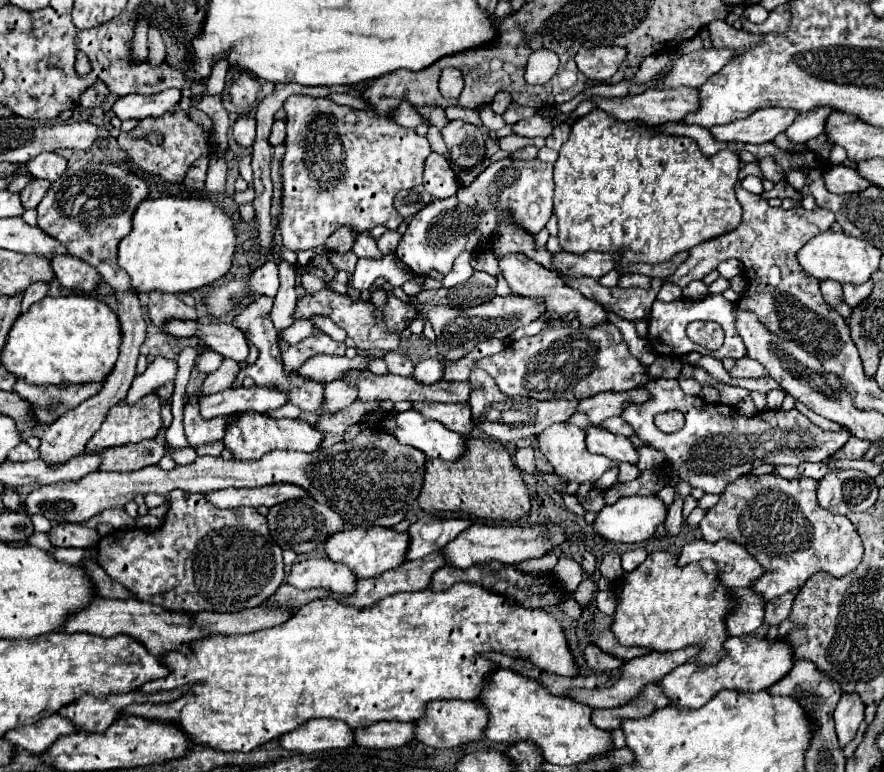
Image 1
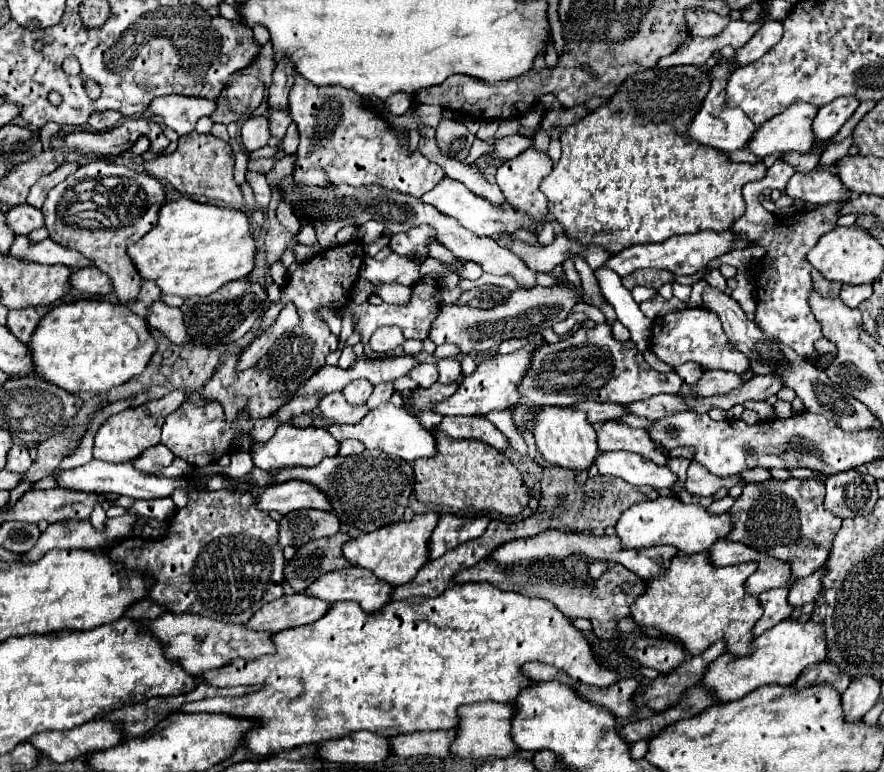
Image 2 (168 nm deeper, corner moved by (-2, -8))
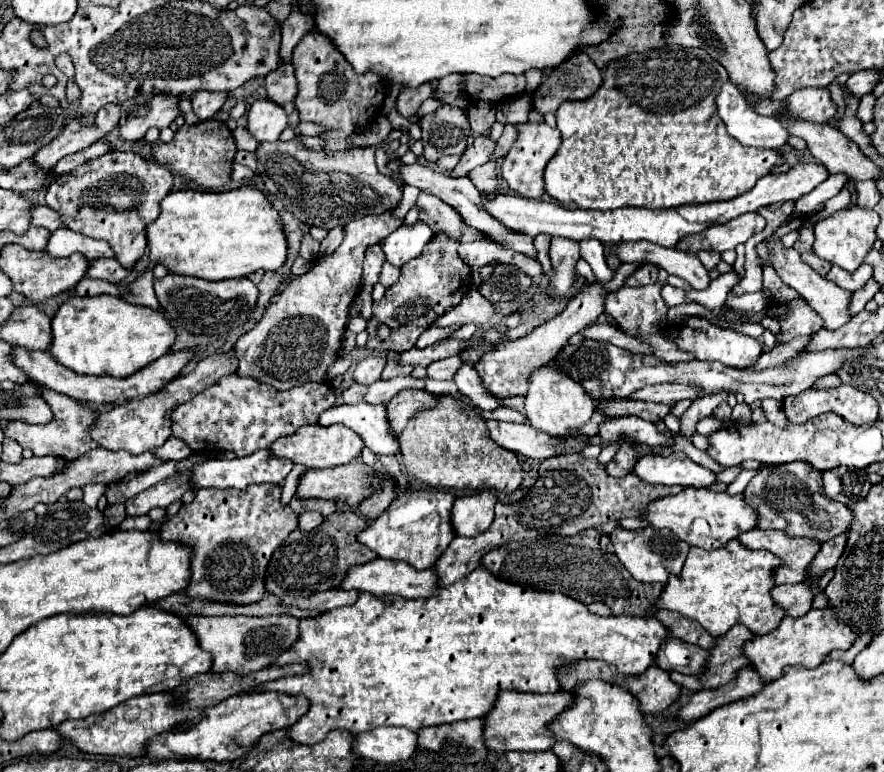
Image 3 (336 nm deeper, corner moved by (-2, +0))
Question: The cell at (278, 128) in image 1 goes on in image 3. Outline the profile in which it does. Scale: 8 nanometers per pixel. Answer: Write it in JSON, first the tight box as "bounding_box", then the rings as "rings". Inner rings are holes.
{"bounding_box":[264,64,296,108],"rings":[[[280,64],[274,72],[264,78],[264,82],[268,98],[280,106],[290,108],[296,96],[296,76],[292,64]]]}

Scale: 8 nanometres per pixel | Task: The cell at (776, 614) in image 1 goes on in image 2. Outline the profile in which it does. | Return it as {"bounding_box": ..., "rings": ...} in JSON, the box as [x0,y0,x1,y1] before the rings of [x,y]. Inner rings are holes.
{"bounding_box":[788,564,826,608],"rings":[[[826,564],[822,568],[818,568],[814,574],[810,574],[808,578],[802,578],[802,580],[794,582],[790,586],[790,596],[788,596],[790,604],[794,608],[800,608],[800,606],[816,600],[816,596],[822,590],[822,578],[824,578],[824,574],[826,574]]]}

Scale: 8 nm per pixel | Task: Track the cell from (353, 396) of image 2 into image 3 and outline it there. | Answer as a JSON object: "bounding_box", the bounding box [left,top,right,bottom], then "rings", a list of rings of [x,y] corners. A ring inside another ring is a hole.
{"bounding_box":[354,356,386,384],"rings":[[[380,356],[364,358],[354,370],[354,380],[358,384],[374,384],[376,380],[380,380],[384,366],[386,366],[386,358],[380,358]]]}

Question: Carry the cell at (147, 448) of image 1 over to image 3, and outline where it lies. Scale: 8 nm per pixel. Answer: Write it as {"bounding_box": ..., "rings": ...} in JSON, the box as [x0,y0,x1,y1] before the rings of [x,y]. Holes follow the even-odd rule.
{"bounding_box":[154,438,192,460],"rings":[[[168,438],[160,448],[154,450],[154,454],[160,460],[184,460],[186,456],[192,454],[192,450],[178,438]]]}

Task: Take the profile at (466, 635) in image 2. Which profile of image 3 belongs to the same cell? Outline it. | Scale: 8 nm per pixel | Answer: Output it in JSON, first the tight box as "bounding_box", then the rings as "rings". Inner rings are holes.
{"bounding_box":[252,566,668,744],"rings":[[[482,566],[448,588],[438,588],[430,598],[376,598],[360,592],[352,606],[330,610],[314,618],[302,618],[298,630],[298,644],[278,656],[274,666],[304,664],[308,672],[252,688],[254,692],[278,690],[280,694],[306,696],[310,702],[308,712],[288,728],[288,736],[296,744],[318,744],[330,730],[358,734],[378,726],[404,726],[416,732],[424,726],[482,718],[490,712],[498,690],[556,692],[560,682],[554,670],[570,660],[606,660],[614,664],[620,674],[634,676],[652,664],[660,642],[668,636],[668,630],[656,618],[594,616],[582,602],[570,596],[508,584],[494,578]]]}

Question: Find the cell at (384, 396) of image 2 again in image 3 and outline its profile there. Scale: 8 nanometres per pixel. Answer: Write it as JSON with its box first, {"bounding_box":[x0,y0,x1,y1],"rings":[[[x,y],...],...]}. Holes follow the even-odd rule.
{"bounding_box":[382,352,412,380],"rings":[[[396,352],[388,354],[388,364],[386,364],[384,372],[382,372],[382,380],[390,380],[394,376],[408,376],[412,372],[412,366],[400,366],[400,364],[396,364],[394,356],[398,356],[398,354]]]}

